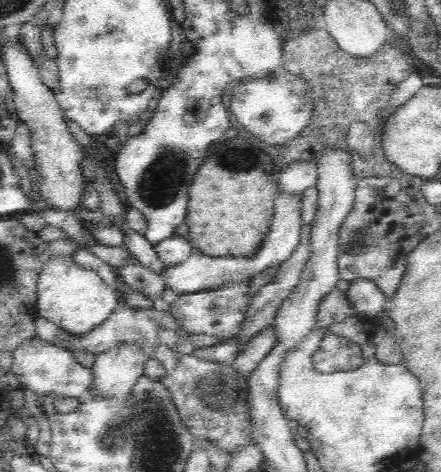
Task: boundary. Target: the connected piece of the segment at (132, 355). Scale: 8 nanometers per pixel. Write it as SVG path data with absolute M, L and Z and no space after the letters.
M123 343L115 348L95 356L92 372L95 380L95 389L104 398L119 398L124 400L136 384L139 376L144 375L144 366L149 356L144 353L140 345Z

